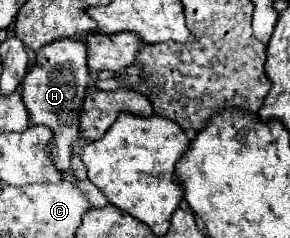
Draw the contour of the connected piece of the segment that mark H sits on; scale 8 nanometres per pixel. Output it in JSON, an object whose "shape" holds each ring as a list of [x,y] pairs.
{"shape":[[[55,40],[37,52],[37,64],[27,72],[21,82],[21,98],[27,106],[29,118],[33,124],[43,124],[51,128],[51,160],[61,174],[65,174],[73,184],[75,174],[71,168],[71,150],[73,142],[81,138],[81,104],[85,100],[89,84],[89,68],[87,68],[87,46],[77,40]]]}

